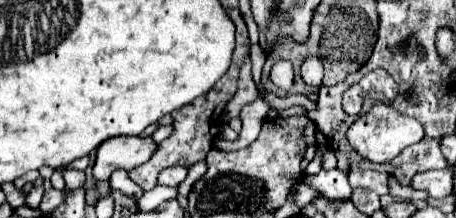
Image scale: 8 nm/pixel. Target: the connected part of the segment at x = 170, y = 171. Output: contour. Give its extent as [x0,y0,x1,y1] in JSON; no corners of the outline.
[158,168,188,186]

